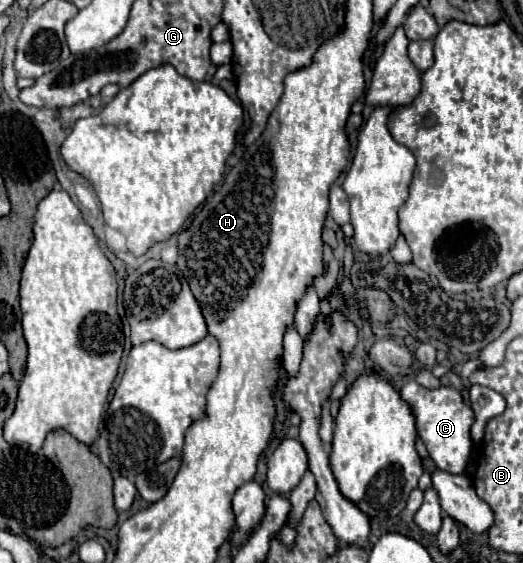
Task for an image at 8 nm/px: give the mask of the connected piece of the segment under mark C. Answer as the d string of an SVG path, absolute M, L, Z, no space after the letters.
M408 380L400 388L400 398L410 404L414 420L416 420L416 432L424 440L426 450L434 464L440 470L448 470L452 474L462 474L466 470L470 452L472 452L472 436L470 436L470 426L474 424L474 412L464 404L464 398L458 390L454 388L438 388L438 390L428 390L414 380Z

